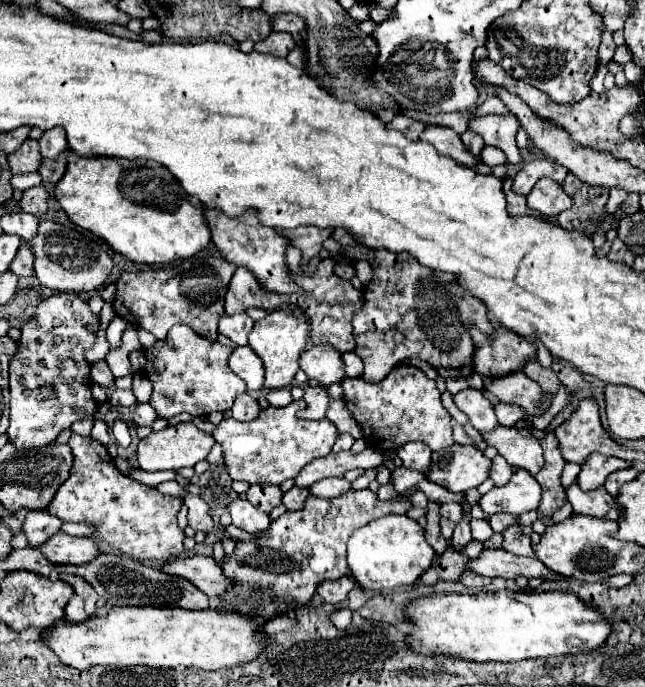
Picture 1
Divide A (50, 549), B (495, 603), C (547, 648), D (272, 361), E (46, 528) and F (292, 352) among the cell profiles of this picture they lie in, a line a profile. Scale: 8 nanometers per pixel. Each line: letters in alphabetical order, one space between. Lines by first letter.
A
B C
D F
E

